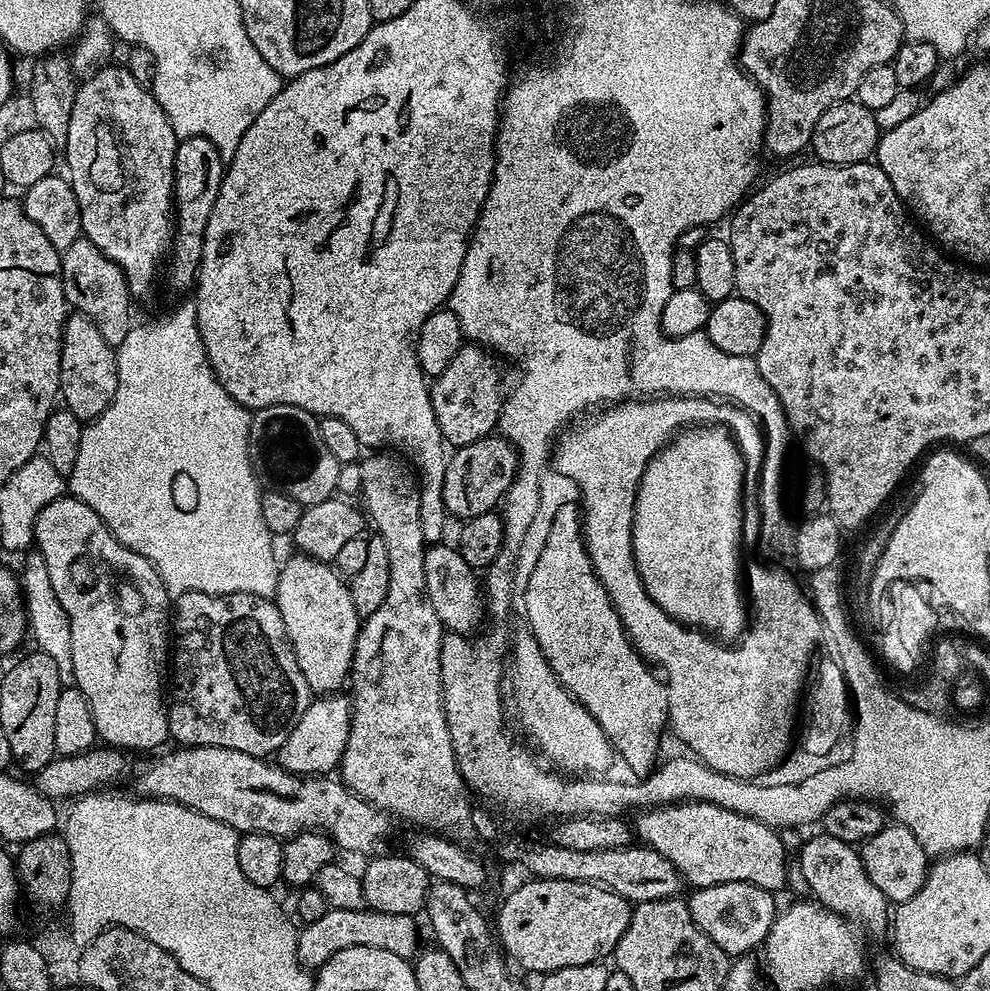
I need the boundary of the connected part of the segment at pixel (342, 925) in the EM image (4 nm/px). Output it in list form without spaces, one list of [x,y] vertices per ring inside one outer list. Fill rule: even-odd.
[[[329,908],[322,918],[318,918],[318,922],[310,922],[299,929],[296,938],[298,958],[301,966],[309,970],[321,968],[330,957],[338,954],[338,950],[346,950],[350,946],[374,946],[378,950],[390,950],[390,954],[412,958],[418,952],[416,922],[413,917],[402,914]]]

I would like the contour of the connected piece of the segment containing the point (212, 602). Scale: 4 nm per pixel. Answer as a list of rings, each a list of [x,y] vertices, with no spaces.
[[[187,592],[175,597],[174,615],[170,620],[170,699],[167,701],[168,735],[177,745],[190,748],[202,746],[218,746],[226,750],[242,750],[242,754],[250,754],[268,758],[279,753],[280,748],[290,738],[290,730],[298,726],[298,718],[310,703],[310,693],[306,686],[306,678],[302,678],[302,670],[298,670],[298,662],[294,658],[292,643],[288,641],[286,626],[282,622],[282,614],[278,610],[275,599],[254,594],[206,594],[205,592]]]

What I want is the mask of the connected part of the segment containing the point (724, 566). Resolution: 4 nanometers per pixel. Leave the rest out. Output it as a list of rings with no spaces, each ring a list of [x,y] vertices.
[[[696,414],[691,417],[690,423],[692,428],[681,427],[677,431],[676,435],[648,461],[647,466],[644,468],[644,473],[640,479],[640,485],[636,491],[636,504],[634,506],[634,522],[632,523],[632,545],[634,546],[634,556],[636,558],[636,565],[638,566],[638,572],[642,578],[644,585],[646,586],[646,592],[650,594],[650,598],[654,598],[654,602],[658,606],[662,606],[662,610],[666,610],[666,614],[673,616],[679,624],[687,624],[688,627],[697,629],[705,634],[711,634],[713,637],[719,638],[724,642],[732,642],[737,638],[743,637],[746,631],[746,625],[749,623],[750,616],[746,611],[746,592],[742,587],[742,578],[740,582],[740,535],[744,532],[744,497],[746,497],[746,491],[744,488],[744,460],[743,454],[740,453],[740,447],[736,445],[736,439],[732,437],[732,432],[724,424],[707,424],[702,422],[700,415]]]

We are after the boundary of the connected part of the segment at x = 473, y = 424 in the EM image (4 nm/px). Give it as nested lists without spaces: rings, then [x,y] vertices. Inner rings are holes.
[[[475,342],[461,343],[458,354],[450,358],[450,366],[431,381],[434,418],[438,418],[438,430],[442,430],[449,445],[461,448],[497,431],[506,384],[504,388],[495,359],[497,357],[489,349]]]

